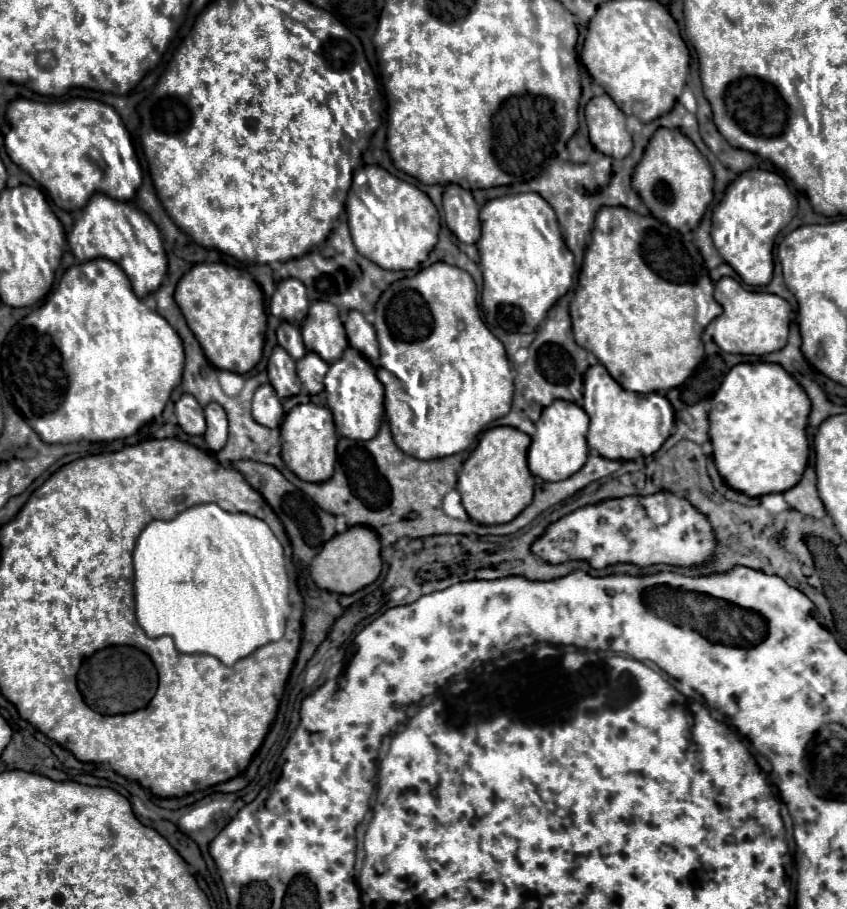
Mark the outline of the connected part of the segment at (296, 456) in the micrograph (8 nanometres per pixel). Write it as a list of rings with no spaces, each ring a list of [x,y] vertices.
[[[315,403],[297,405],[293,407],[281,425],[281,457],[285,465],[303,481],[319,483],[331,479],[331,473],[335,469],[337,459],[337,431],[331,417],[331,411],[327,407],[319,407]]]

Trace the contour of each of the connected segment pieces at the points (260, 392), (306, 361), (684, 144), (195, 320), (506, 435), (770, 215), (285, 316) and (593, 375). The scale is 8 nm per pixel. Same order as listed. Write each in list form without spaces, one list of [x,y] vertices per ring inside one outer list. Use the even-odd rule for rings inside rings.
[[[261,385],[253,395],[253,417],[265,427],[279,427],[283,419],[283,406],[271,385]]]
[[[311,351],[303,359],[297,361],[299,381],[311,395],[317,395],[323,391],[323,377],[325,377],[327,369],[329,369],[329,365],[317,353],[311,353]]]
[[[659,127],[651,137],[643,159],[633,169],[631,187],[655,219],[679,233],[689,233],[699,225],[707,205],[713,201],[713,171],[687,135],[679,129]]]
[[[199,263],[181,277],[175,301],[181,307],[189,329],[197,337],[205,357],[217,367],[247,373],[262,357],[267,315],[263,293],[248,272],[225,263]]]
[[[493,427],[483,433],[477,447],[463,463],[457,491],[469,517],[481,525],[513,521],[533,499],[533,475],[527,467],[531,437],[515,427]]]
[[[749,169],[741,173],[725,191],[719,209],[713,211],[711,237],[719,255],[739,273],[747,285],[767,285],[773,275],[773,241],[791,221],[797,201],[783,177],[773,171]]]
[[[285,279],[277,283],[269,304],[269,312],[281,320],[301,325],[309,309],[307,289],[299,279]]]
[[[597,363],[587,369],[585,373],[585,403],[583,409],[590,419],[587,433],[587,443],[591,449],[599,451],[599,455],[615,461],[631,461],[641,455],[653,455],[665,439],[671,435],[673,429],[673,407],[671,403],[659,395],[639,395],[625,391],[609,371]]]

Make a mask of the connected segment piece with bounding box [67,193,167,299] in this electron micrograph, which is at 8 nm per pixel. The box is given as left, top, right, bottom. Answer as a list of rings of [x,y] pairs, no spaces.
[[[95,193],[83,215],[75,221],[71,233],[67,235],[69,247],[79,261],[89,261],[105,257],[115,261],[129,277],[133,291],[139,299],[149,295],[161,285],[163,275],[167,273],[167,257],[161,243],[161,233],[155,223],[139,209],[129,203],[115,201],[103,193]]]

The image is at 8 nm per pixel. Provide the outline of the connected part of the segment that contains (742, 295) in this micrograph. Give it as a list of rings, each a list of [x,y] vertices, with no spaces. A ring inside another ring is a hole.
[[[721,277],[717,281],[715,301],[723,307],[723,313],[713,321],[711,337],[723,351],[739,355],[767,355],[785,347],[791,313],[791,307],[785,299],[771,293],[747,291],[739,281]]]

